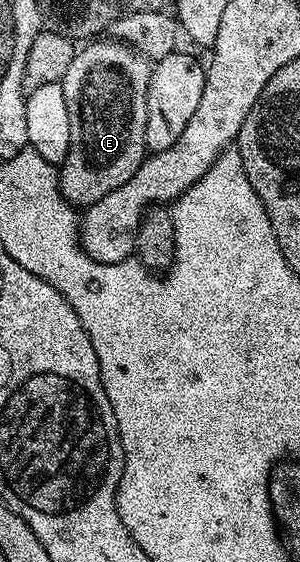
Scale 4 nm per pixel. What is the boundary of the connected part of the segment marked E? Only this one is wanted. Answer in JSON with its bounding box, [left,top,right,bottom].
[58,39,152,207]

